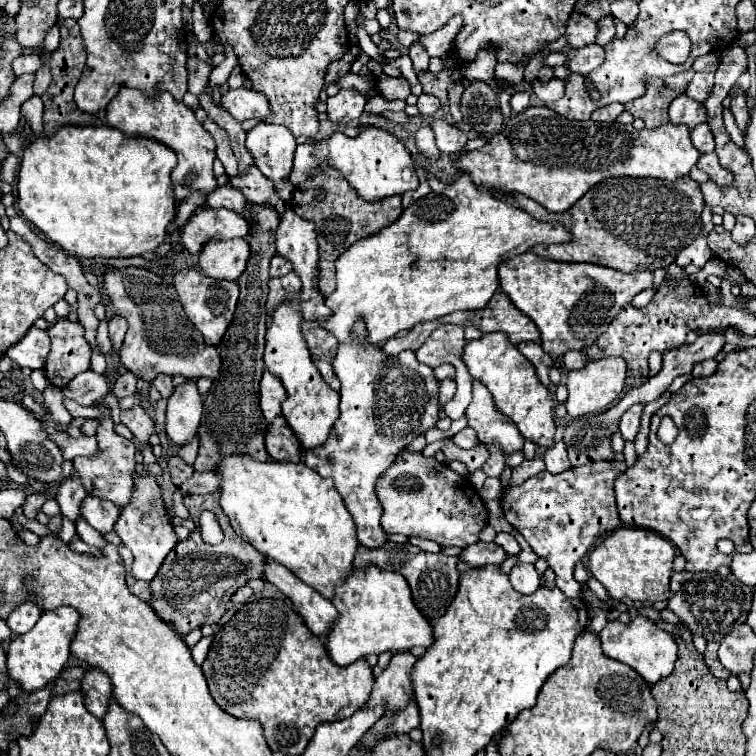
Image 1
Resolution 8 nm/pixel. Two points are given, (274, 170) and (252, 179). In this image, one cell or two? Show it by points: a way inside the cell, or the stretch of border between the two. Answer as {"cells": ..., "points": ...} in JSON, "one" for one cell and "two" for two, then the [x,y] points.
{"cells":"two","points":[[254,164],[268,179],[270,179],[270,181],[272,181],[276,193],[287,203]]}

